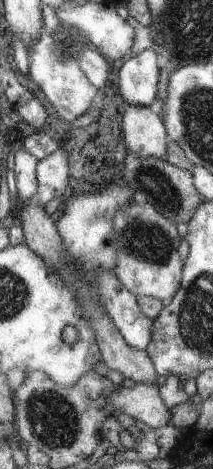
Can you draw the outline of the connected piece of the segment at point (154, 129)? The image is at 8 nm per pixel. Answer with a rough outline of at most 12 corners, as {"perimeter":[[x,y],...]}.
{"perimeter":[[126,104],[129,152],[163,158],[166,128],[151,106]]}

